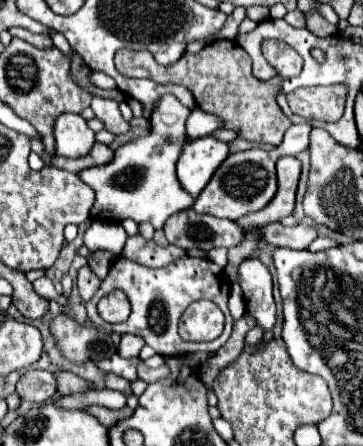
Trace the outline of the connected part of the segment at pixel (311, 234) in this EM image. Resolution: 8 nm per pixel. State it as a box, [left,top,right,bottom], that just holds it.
[259,223,317,249]

